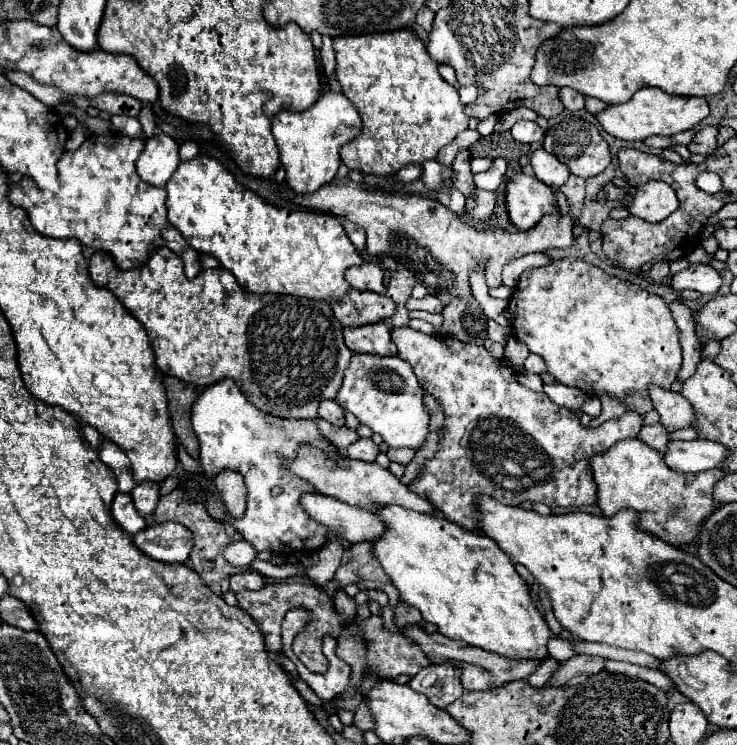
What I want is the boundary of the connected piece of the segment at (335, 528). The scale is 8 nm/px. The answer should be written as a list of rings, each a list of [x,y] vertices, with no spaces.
[[[305,493],[301,503],[315,521],[327,525],[331,533],[337,533],[351,543],[377,541],[387,531],[385,521],[375,517],[375,513],[351,507],[321,493]]]

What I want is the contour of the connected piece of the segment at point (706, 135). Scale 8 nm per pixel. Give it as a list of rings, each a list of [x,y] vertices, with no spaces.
[[[705,127],[701,129],[693,141],[687,145],[691,153],[701,153],[701,155],[711,155],[715,151],[715,139],[717,139],[719,129],[717,127]]]

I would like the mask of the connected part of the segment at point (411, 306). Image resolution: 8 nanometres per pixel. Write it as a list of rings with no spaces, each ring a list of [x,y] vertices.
[[[427,294],[421,299],[410,298],[406,307],[409,311],[423,310],[430,313],[440,313],[443,310],[443,304],[437,295]]]

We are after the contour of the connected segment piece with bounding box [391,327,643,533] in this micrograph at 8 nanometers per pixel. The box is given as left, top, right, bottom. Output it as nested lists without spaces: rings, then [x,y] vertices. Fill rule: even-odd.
[[[399,327],[391,331],[393,343],[399,347],[399,355],[411,365],[419,379],[419,385],[429,391],[445,413],[443,437],[433,459],[429,459],[419,477],[409,485],[411,491],[429,499],[445,519],[457,523],[463,529],[483,533],[479,527],[479,513],[475,499],[489,495],[507,505],[521,505],[525,501],[545,503],[547,507],[581,507],[593,505],[597,487],[591,477],[589,457],[603,453],[617,441],[637,437],[643,427],[643,417],[637,413],[623,413],[617,419],[609,419],[595,429],[587,429],[579,423],[579,417],[569,409],[555,405],[543,391],[531,391],[517,383],[515,371],[495,357],[483,345],[467,345],[451,337],[435,337],[419,333],[411,327]]]

